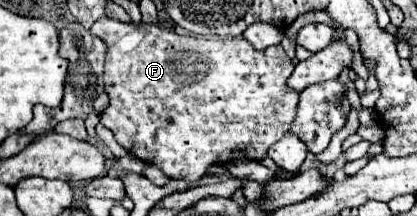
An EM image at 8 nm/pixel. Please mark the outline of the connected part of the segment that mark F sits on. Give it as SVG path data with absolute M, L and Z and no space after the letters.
M100 17L92 29L94 35L98 35L106 45L108 45L108 55L106 55L106 71L104 71L104 89L110 97L110 107L100 115L100 123L104 123L116 137L116 141L128 149L128 153L132 153L134 157L152 163L156 167L160 167L160 171L168 177L168 179L186 179L186 181L198 181L200 177L204 177L204 173L208 171L210 165L224 165L230 161L238 161L238 159L246 159L246 161L262 161L266 157L268 147L274 141L280 141L284 133L290 131L290 125L294 121L294 109L298 105L298 93L286 89L286 79L290 77L290 73L294 71L294 63L290 61L290 57L286 55L286 51L282 49L282 45L274 45L268 47L264 51L256 51L244 37L234 37L234 39L204 39L204 37L182 37L176 35L168 29L160 29L158 25L148 25L148 23L122 23L122 21L114 21L108 17Z

